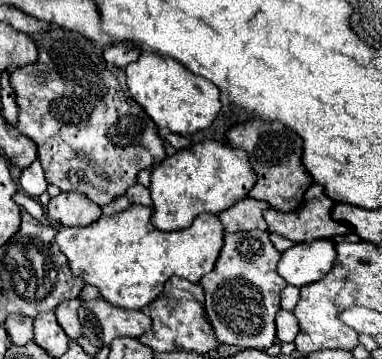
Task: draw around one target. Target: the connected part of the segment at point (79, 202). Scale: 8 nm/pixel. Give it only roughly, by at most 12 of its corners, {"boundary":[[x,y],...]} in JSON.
{"boundary":[[61,192],[47,214],[63,226],[87,226],[101,208],[79,192]]}

